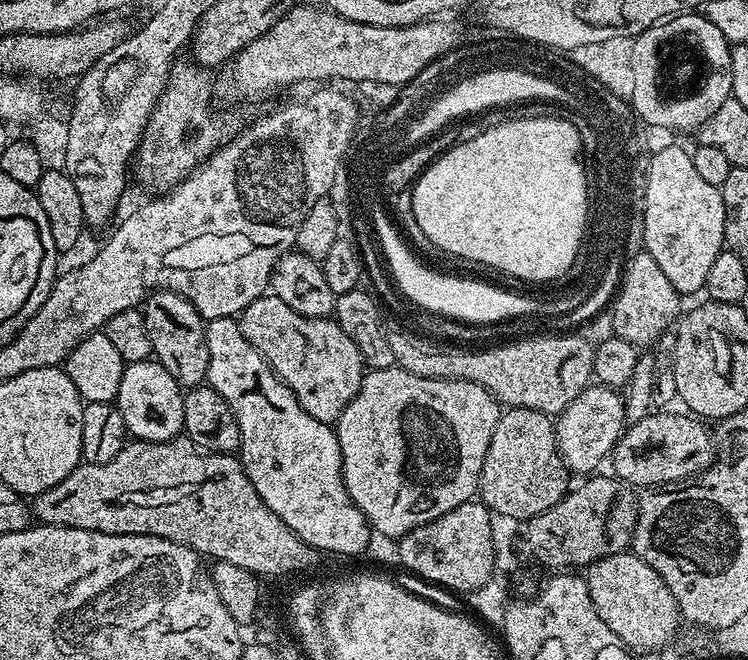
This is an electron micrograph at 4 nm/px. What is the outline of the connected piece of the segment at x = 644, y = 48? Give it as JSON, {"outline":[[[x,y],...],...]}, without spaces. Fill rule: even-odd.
{"outline":[[[695,11],[668,17],[659,24],[650,26],[641,36],[633,39],[633,82],[634,92],[630,99],[633,112],[645,125],[662,126],[674,132],[695,133],[722,102],[732,99],[732,75],[730,54],[732,44],[724,37],[722,30]]]}

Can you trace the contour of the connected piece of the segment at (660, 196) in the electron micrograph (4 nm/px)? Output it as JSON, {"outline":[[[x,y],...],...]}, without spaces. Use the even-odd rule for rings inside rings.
{"outline":[[[673,146],[668,149],[663,149],[660,152],[653,154],[650,162],[649,172],[646,174],[646,190],[644,204],[644,245],[643,251],[650,254],[650,258],[654,258],[654,262],[658,262],[658,266],[662,266],[662,271],[666,274],[666,278],[670,278],[670,282],[682,294],[688,292],[700,292],[706,282],[706,274],[710,274],[710,266],[714,262],[714,258],[718,258],[718,254],[724,248],[724,199],[719,188],[710,186],[710,182],[706,182],[699,176],[698,170],[694,167],[692,161],[692,152],[689,149]]]}

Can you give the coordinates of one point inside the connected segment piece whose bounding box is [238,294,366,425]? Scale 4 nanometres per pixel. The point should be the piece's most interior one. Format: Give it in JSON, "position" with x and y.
{"position":[316,359]}

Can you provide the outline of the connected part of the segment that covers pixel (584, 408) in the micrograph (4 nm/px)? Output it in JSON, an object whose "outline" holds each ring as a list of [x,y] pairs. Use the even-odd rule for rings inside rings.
{"outline":[[[593,383],[585,388],[566,410],[555,417],[556,445],[564,467],[569,473],[584,472],[592,474],[597,471],[600,463],[607,461],[613,446],[619,440],[627,425],[623,397],[604,384]]]}

